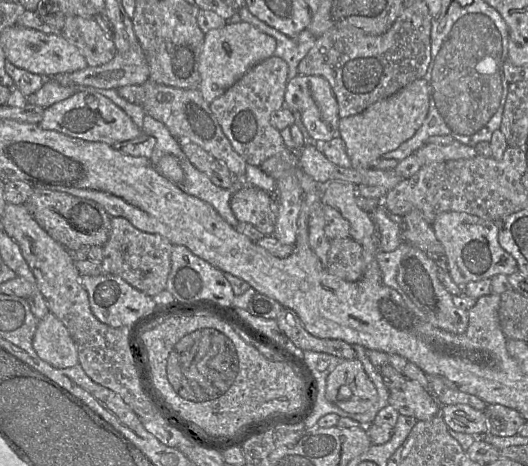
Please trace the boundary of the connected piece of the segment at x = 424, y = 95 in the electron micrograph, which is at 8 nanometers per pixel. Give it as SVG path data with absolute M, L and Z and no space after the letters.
M422 78L406 85L392 96L372 104L359 114L340 118L338 135L345 143L352 167L372 168L374 161L412 138L424 123L429 106L430 86L426 79Z

